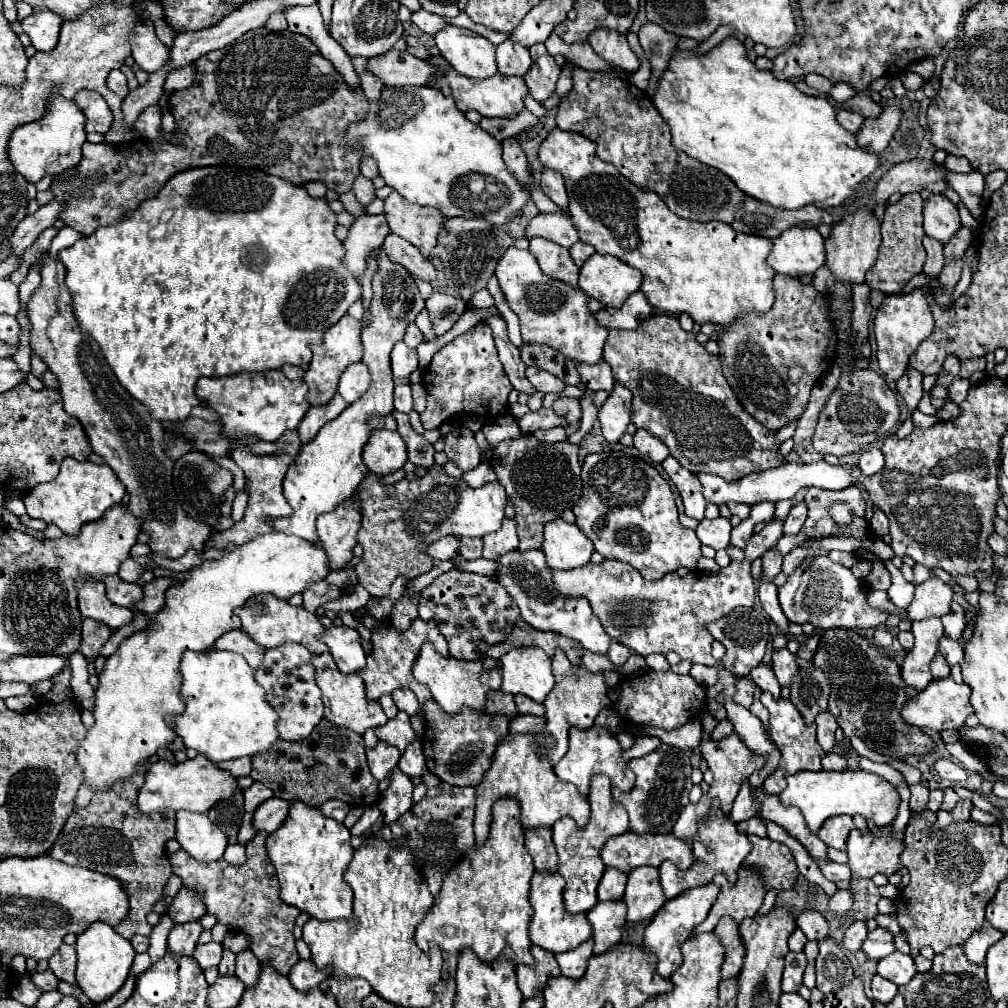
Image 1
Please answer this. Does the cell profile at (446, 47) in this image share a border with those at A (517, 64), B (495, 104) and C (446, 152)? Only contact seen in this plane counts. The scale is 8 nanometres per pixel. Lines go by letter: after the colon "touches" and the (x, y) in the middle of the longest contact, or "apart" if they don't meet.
A: touches (495, 59)
B: touches (463, 74)
C: apart

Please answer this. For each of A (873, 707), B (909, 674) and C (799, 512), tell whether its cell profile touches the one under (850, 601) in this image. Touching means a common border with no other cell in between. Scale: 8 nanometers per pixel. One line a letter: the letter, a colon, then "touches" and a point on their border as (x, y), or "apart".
A: touches (840, 627)
B: apart
C: apart

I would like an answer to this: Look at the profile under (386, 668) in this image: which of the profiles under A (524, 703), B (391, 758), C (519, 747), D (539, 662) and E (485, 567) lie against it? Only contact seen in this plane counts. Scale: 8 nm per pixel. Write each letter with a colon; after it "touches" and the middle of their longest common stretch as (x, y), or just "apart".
A: apart
B: apart
C: apart
D: apart
E: apart

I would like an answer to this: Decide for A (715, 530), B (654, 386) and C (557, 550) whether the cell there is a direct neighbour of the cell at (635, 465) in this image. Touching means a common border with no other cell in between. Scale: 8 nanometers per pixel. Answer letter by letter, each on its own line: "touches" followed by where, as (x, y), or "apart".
A: touches (698, 537)
B: apart
C: touches (585, 535)

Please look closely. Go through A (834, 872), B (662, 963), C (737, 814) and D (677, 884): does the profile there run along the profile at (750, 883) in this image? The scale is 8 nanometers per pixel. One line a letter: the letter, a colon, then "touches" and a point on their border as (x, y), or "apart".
A: apart
B: touches (709, 910)
C: apart
D: touches (726, 877)

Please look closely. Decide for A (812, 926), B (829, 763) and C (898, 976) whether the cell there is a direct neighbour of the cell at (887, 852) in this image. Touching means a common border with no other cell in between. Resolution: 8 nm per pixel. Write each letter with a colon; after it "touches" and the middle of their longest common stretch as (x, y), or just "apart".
A: apart
B: apart
C: apart

